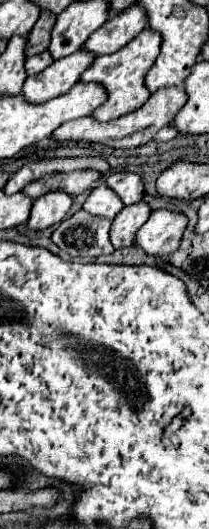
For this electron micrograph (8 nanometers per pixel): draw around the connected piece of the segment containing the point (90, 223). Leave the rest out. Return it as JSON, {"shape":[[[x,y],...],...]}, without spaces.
{"shape":[[[78,210],[76,214],[60,222],[60,226],[52,234],[52,242],[72,258],[112,254],[114,246],[108,238],[110,224],[112,222],[106,218]]]}

